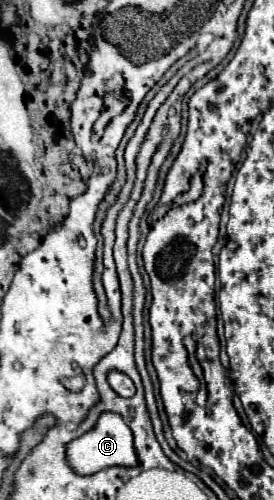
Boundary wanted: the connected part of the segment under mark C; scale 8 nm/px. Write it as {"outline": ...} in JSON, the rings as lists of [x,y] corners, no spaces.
{"outline":[[[104,411],[90,431],[72,439],[66,445],[66,461],[76,475],[94,475],[108,467],[136,467],[136,465],[140,465],[138,453],[134,449],[132,429],[114,411]]]}

